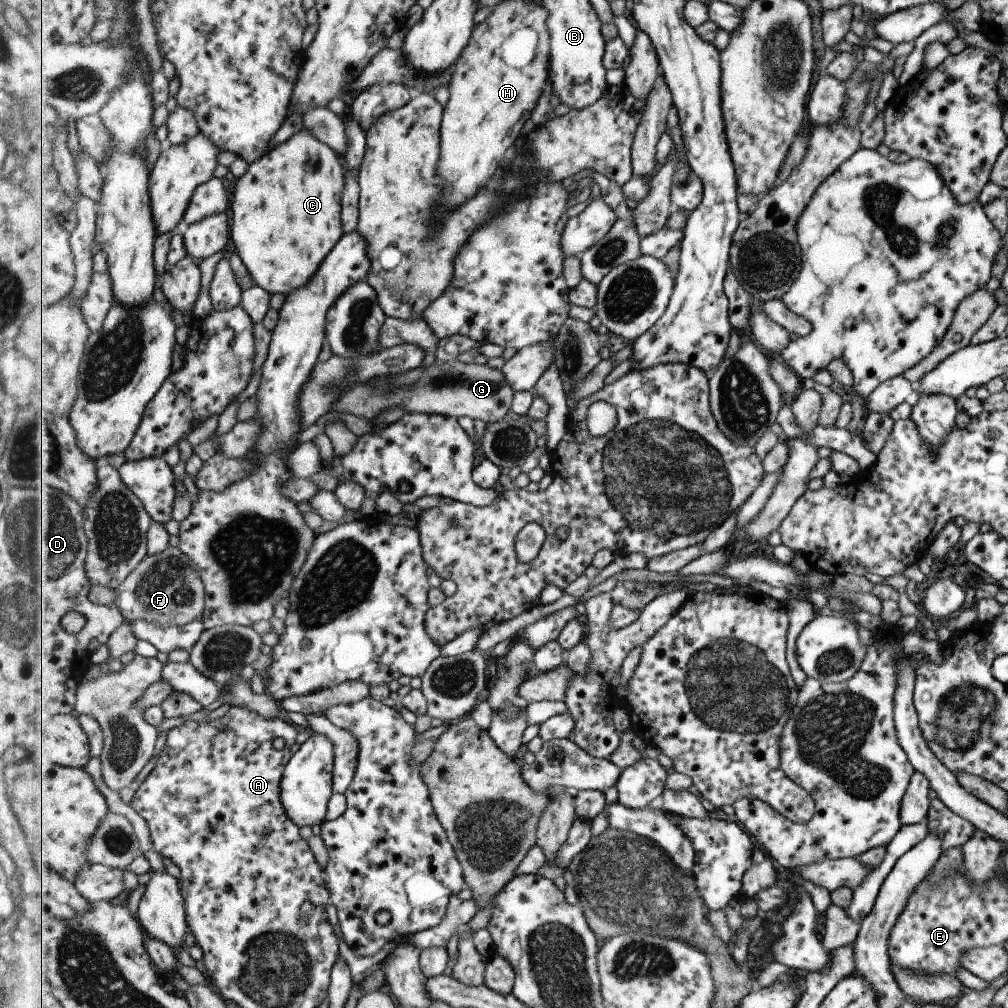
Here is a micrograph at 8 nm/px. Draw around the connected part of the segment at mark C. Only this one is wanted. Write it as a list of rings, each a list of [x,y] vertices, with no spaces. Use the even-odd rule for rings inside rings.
[[[302,128],[283,144],[270,148],[237,180],[232,202],[231,238],[255,285],[270,294],[289,295],[311,282],[323,260],[344,235],[342,198],[346,190],[346,167],[342,158],[311,130]]]

